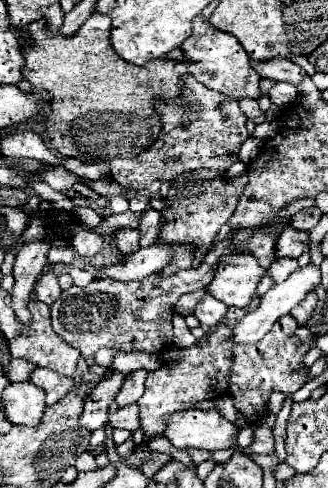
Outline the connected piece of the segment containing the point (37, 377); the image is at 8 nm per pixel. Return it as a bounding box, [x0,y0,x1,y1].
[32,367,74,405]

